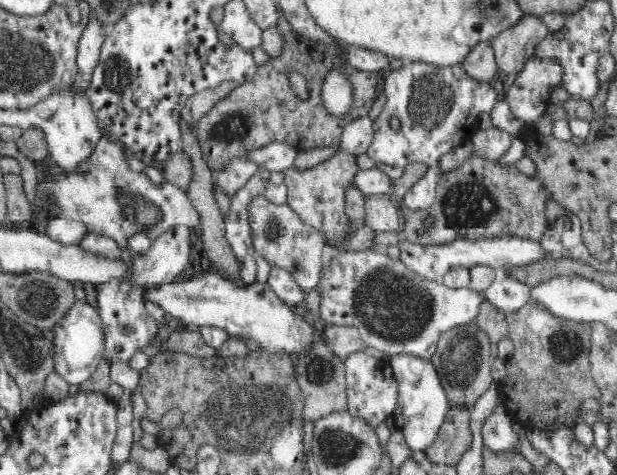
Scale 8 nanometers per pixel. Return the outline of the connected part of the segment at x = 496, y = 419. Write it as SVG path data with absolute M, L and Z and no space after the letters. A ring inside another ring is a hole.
M504 403L497 404L493 413L488 416L481 428L483 445L494 452L520 452L519 440L521 437L515 433L511 424L515 421L511 419L509 409Z

